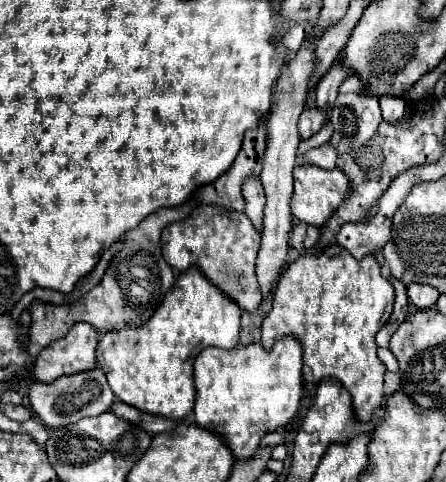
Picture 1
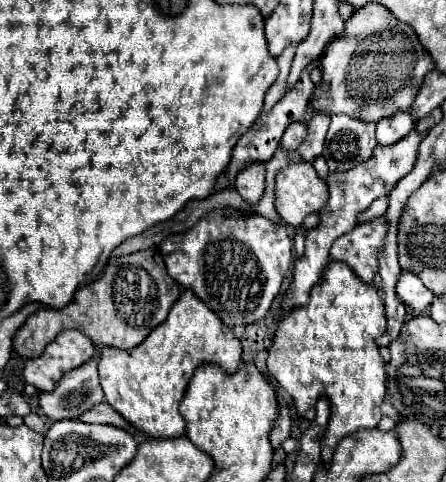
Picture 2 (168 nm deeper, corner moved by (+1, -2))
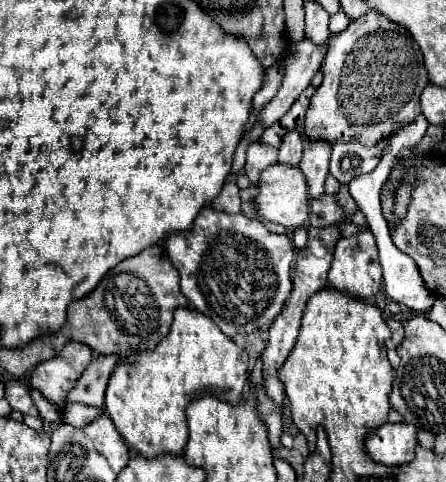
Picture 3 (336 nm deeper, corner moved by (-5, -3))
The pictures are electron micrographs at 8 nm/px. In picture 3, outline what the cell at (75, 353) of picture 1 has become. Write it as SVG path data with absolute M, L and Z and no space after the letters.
M68 341L60 355L34 367L30 375L30 385L38 389L48 401L60 405L90 361L92 349L88 345Z

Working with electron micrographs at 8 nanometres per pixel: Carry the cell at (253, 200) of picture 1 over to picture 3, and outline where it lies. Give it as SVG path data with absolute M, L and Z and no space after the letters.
M252 143L248 147L248 159L246 159L246 167L244 167L244 173L246 177L250 179L252 185L258 185L258 179L260 179L260 173L278 163L278 155L276 155L276 149L274 147L266 147L262 143Z

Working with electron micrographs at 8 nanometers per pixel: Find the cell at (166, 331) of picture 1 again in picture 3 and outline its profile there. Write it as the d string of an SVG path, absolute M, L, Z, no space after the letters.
M178 307L174 311L170 333L154 349L146 349L146 351L136 349L118 361L108 381L104 409L108 417L114 421L120 435L124 435L126 445L130 449L136 449L140 455L158 457L164 453L182 453L188 435L188 425L184 415L186 405L192 399L210 391L222 401L238 403L244 393L246 371L248 371L248 353L242 347L238 347L230 337L222 335L222 331L218 331L218 327L210 317L202 315L192 307Z

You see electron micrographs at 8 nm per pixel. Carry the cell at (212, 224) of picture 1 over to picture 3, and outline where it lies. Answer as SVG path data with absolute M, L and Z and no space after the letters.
M206 205L196 217L192 229L172 233L166 239L166 251L170 261L180 273L180 289L188 297L190 305L200 313L208 315L228 337L270 327L292 291L290 281L290 267L294 259L292 239L288 235L270 233L260 221L248 219L242 213L230 215L226 211L218 211Z

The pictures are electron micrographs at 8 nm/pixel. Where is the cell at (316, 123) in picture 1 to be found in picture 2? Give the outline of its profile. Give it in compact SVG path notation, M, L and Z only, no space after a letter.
M294 122L294 124L290 124L290 126L286 128L280 144L282 144L282 148L286 148L286 150L296 150L296 148L304 142L304 138L306 138L306 126L300 124L300 122Z

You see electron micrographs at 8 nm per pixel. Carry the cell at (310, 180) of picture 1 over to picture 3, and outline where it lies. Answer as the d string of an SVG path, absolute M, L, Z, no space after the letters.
M276 163L272 167L268 167L262 173L260 179L260 193L254 199L258 213L262 217L266 217L268 221L280 223L288 229L298 229L304 227L308 223L308 203L310 203L310 193L308 193L308 183L304 173L298 167L290 167L286 163Z

